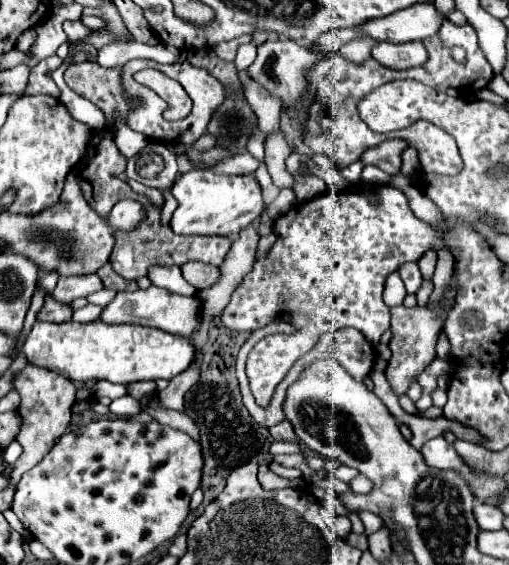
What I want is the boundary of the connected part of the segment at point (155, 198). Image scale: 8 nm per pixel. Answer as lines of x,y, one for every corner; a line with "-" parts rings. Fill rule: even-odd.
127,180
127,184
129,184
135,192
139,192
139,194
147,196
147,198
149,198
149,202
153,204
153,208
161,208
161,206
165,204
165,196
163,196
163,192
161,192
161,190
147,188
145,184
139,184
139,182
135,182
135,180

